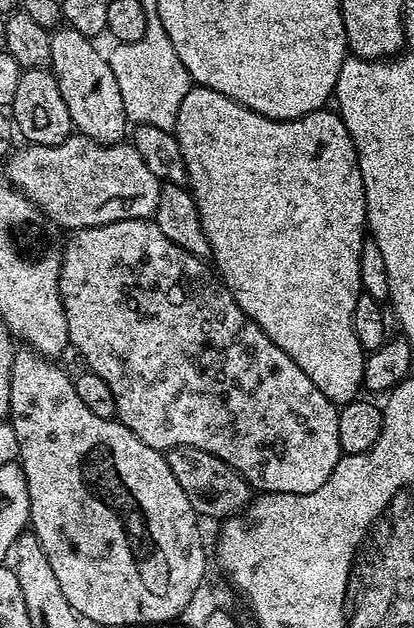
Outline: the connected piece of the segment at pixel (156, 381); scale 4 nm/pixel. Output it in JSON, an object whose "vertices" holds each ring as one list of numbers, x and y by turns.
{"vertices":[[152,218,79,227,70,235,73,236,63,243,59,273,59,293,67,317,69,341,72,350,77,350,85,358,84,366,99,377,103,377,103,381,107,381,111,394,115,397,116,418,124,427,131,429,131,433,135,433,139,441,151,445,162,453,168,453,172,447,203,449,231,465,249,482,250,488,261,493,274,491,302,495,315,493,315,489,324,485,342,457,337,420,338,404,323,397,323,393,315,389,311,377,307,377,307,373,303,373,303,369,299,369,299,365,295,365,295,361,291,361,291,357,287,357,287,353,283,353,283,349,279,349,279,345,275,345,275,341,271,341,271,337,267,337,267,333,263,333,259,325,255,325,255,321,246,317,225,284,202,260,179,249,179,245,175,245,175,241,170,241]]}

